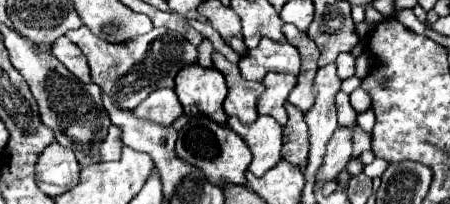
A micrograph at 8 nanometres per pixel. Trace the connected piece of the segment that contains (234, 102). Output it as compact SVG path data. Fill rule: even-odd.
M213 52L213 66L225 76L227 84L227 116L237 116L243 124L251 124L259 114L257 114L257 98L263 94L265 86L261 82L249 82L241 76L239 66L229 62L223 54Z

